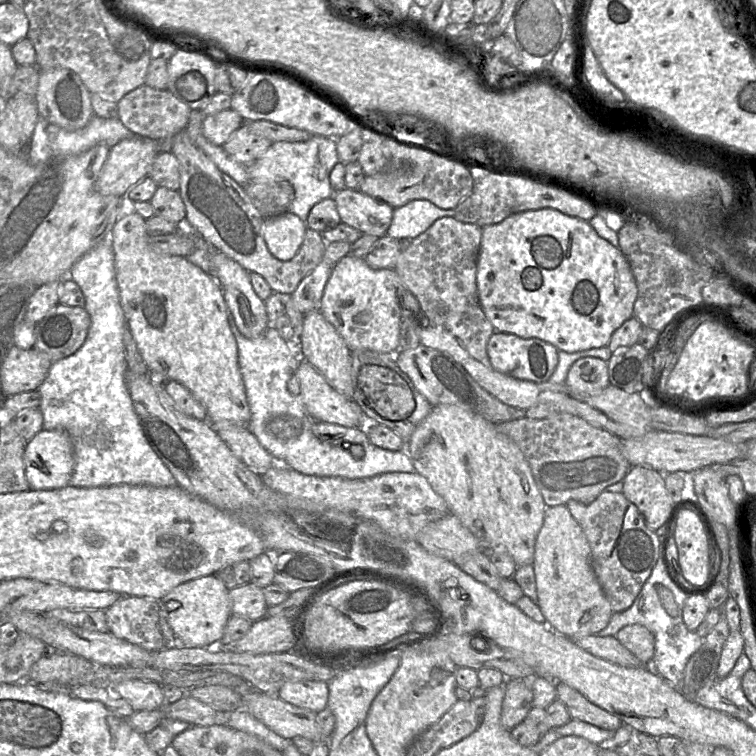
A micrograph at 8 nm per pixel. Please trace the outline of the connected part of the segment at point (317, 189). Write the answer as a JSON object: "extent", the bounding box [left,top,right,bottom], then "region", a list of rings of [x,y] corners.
{"extent":[185,110,339,222],"region":[[[191,110],[185,131],[194,145],[200,148],[214,164],[238,184],[245,187],[249,182],[268,183],[287,180],[295,191],[295,198],[288,211],[307,222],[308,215],[315,204],[333,197],[330,173],[339,162],[335,139],[313,135],[304,142],[274,142],[256,161],[243,165],[233,160],[223,146],[210,143],[203,135],[202,122],[207,115],[202,110]]]}

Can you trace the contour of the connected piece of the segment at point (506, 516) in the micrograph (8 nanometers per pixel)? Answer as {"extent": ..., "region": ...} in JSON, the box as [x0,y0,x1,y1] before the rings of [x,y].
{"extent":[406,404,546,567],"region":[[[442,404],[433,406],[429,415],[412,433],[410,439],[406,443],[406,451],[411,458],[415,472],[427,479],[433,490],[446,502],[450,511],[449,514],[455,515],[462,524],[472,532],[472,534],[480,541],[485,551],[505,552],[514,559],[518,567],[533,565],[536,537],[543,524],[546,505],[534,482],[530,467],[522,452],[508,436],[498,430],[498,427],[495,424],[487,421],[478,414],[456,405]]]}

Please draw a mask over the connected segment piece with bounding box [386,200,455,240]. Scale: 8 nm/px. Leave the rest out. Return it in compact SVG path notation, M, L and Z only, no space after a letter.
M413 200L393 210L391 224L386 236L398 239L415 239L436 220L454 217L455 209L443 210L428 200Z

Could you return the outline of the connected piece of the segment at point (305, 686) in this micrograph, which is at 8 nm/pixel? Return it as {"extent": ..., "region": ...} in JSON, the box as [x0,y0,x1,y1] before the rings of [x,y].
{"extent":[277,680,328,713],"region":[[[317,680],[288,681],[277,692],[285,702],[318,713],[328,705],[327,682]]]}

